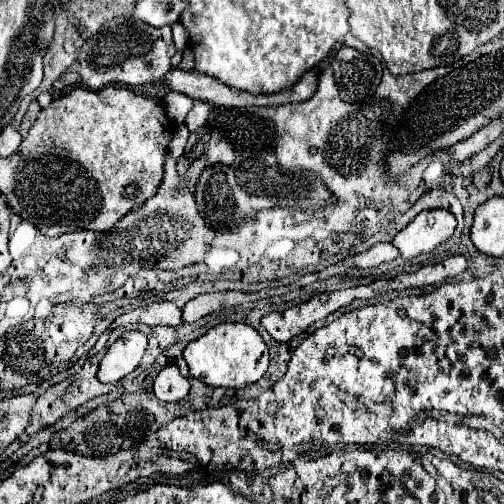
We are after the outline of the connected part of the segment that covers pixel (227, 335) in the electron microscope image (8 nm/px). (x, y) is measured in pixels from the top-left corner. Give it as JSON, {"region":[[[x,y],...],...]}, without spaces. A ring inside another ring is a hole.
{"region":[[[220,323],[202,337],[190,341],[184,349],[190,375],[212,387],[242,389],[256,383],[268,369],[268,347],[260,333],[246,323]]]}

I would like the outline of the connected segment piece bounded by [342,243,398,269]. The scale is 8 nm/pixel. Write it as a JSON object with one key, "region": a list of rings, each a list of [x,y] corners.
{"region":[[[376,243],[376,245],[372,245],[370,249],[366,249],[366,251],[362,251],[362,253],[350,255],[348,259],[342,261],[342,265],[344,265],[344,267],[370,269],[370,267],[376,267],[376,265],[380,265],[380,263],[392,261],[396,255],[398,255],[398,249],[396,249],[392,243]]]}

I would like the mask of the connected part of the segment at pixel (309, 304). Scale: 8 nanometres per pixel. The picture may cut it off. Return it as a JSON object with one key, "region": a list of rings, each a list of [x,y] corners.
{"region":[[[378,279],[378,281],[372,281],[370,285],[362,285],[362,287],[338,289],[338,291],[332,291],[332,293],[318,293],[318,295],[314,295],[312,299],[308,299],[306,303],[300,303],[300,305],[296,305],[296,307],[290,307],[290,309],[286,309],[286,311],[282,311],[282,313],[280,313],[280,311],[274,311],[274,313],[264,315],[264,317],[262,317],[262,327],[272,335],[274,341],[288,341],[288,339],[292,339],[292,337],[300,335],[302,331],[306,331],[306,327],[308,327],[310,323],[324,319],[326,315],[338,311],[340,307],[352,303],[354,299],[372,299],[372,297],[378,297],[378,295],[382,295],[384,291],[392,289],[394,285],[396,285],[396,279],[390,279],[390,281],[388,281],[388,279]]]}

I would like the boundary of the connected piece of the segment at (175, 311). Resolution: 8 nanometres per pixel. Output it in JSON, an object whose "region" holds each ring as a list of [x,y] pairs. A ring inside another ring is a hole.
{"region":[[[162,301],[162,303],[154,303],[154,305],[140,307],[140,309],[134,309],[134,311],[126,313],[124,317],[116,319],[112,323],[112,327],[126,325],[126,323],[146,323],[150,327],[154,327],[154,325],[178,327],[184,321],[182,321],[182,311],[172,301]]]}

